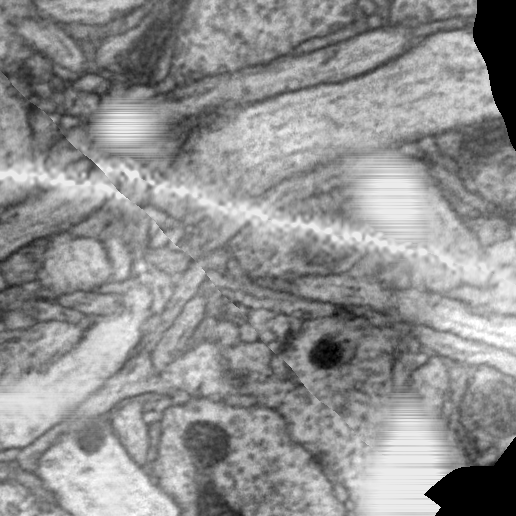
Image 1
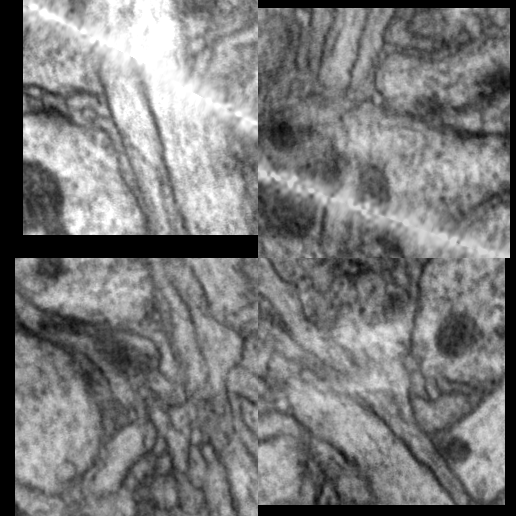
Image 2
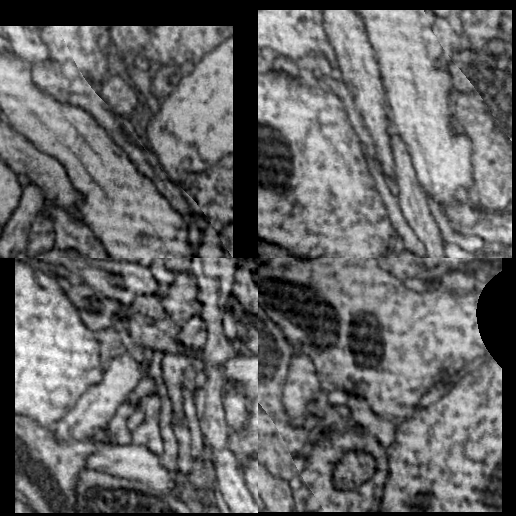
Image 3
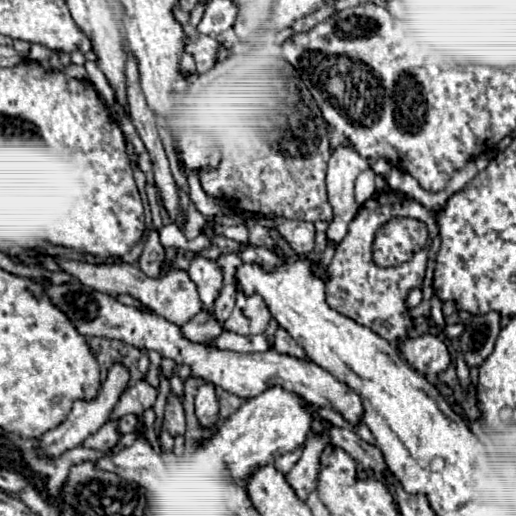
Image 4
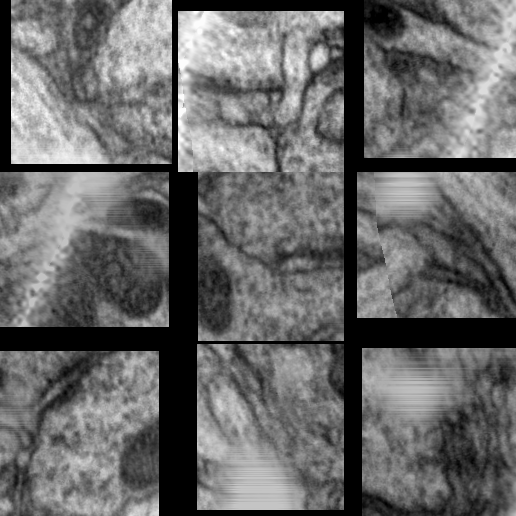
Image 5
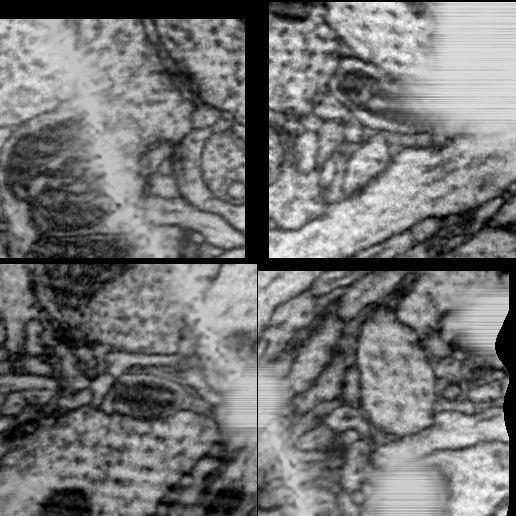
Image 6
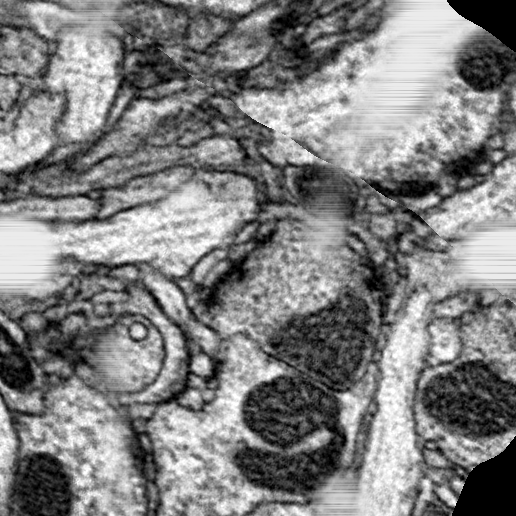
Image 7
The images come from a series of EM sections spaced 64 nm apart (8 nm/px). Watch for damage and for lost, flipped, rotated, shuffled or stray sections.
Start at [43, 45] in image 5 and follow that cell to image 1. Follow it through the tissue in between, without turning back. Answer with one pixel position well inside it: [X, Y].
[127, 424]

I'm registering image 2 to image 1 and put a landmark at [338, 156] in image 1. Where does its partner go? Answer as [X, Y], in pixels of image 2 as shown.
[238, 141]

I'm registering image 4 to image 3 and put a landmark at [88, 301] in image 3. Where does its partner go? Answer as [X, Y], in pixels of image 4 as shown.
[83, 304]

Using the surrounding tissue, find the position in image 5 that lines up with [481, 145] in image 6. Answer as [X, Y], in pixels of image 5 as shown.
[64, 146]

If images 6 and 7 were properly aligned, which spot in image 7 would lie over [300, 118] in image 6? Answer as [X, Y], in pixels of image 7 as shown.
[79, 364]

